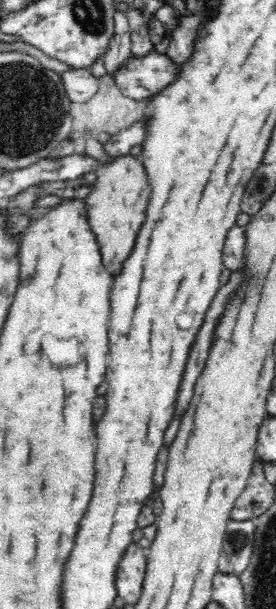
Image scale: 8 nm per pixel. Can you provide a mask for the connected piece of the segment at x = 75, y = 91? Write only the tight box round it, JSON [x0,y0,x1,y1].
[59,69,99,102]

